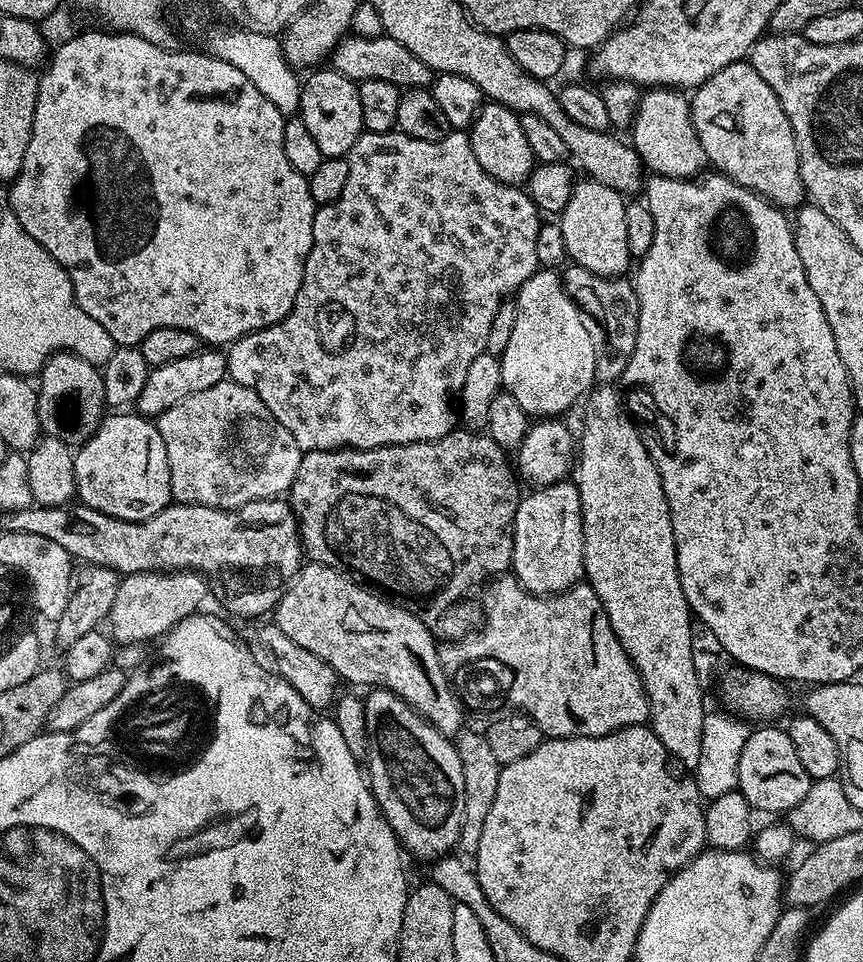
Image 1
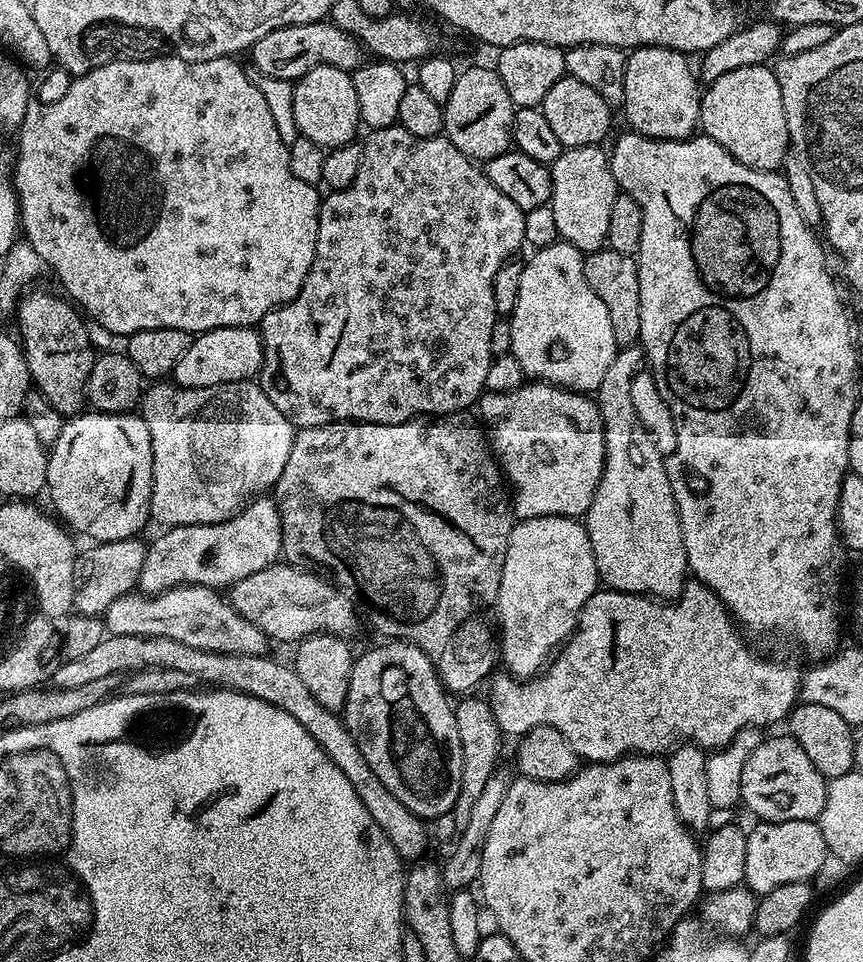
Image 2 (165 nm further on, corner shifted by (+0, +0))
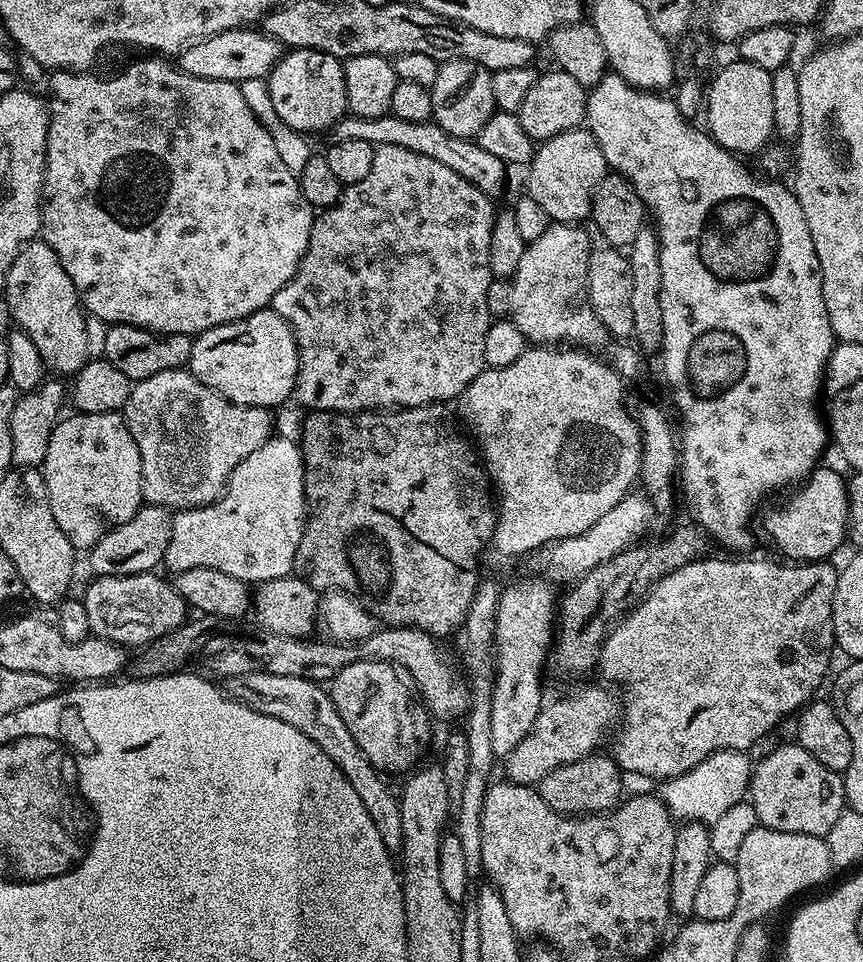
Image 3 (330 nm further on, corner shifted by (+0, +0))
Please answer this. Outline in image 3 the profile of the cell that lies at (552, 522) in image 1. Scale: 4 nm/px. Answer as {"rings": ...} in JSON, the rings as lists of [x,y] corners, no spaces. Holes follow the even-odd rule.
{"rings":[[[520,580],[499,593],[494,645],[495,684],[490,715],[491,741],[496,758],[507,758],[514,746],[530,734],[546,700],[540,689],[540,675],[554,648],[558,596],[552,593],[547,584],[549,581],[544,580]]]}

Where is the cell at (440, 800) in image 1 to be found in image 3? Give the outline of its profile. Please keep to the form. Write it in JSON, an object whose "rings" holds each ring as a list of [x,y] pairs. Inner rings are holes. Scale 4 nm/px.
{"rings":[[[384,660],[354,662],[331,680],[330,695],[338,714],[342,714],[342,722],[346,722],[346,730],[350,730],[362,754],[366,754],[381,773],[408,774],[423,761],[420,759],[432,732],[428,725],[430,716],[396,665]]]}

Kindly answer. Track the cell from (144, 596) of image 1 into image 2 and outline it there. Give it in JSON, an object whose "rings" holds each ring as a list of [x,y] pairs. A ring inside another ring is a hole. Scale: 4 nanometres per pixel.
{"rings":[[[272,498],[253,500],[226,522],[178,526],[161,533],[156,541],[148,544],[146,562],[142,562],[138,588],[150,596],[184,584],[224,590],[242,578],[250,578],[250,574],[258,574],[258,570],[269,568],[282,556],[282,526],[276,501]]]}

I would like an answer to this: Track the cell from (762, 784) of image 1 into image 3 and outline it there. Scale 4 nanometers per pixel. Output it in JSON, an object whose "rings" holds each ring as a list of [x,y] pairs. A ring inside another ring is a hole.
{"rings":[[[799,742],[780,744],[773,752],[755,761],[750,785],[750,801],[761,825],[790,834],[827,837],[828,831],[846,811],[844,780],[806,751]]]}

